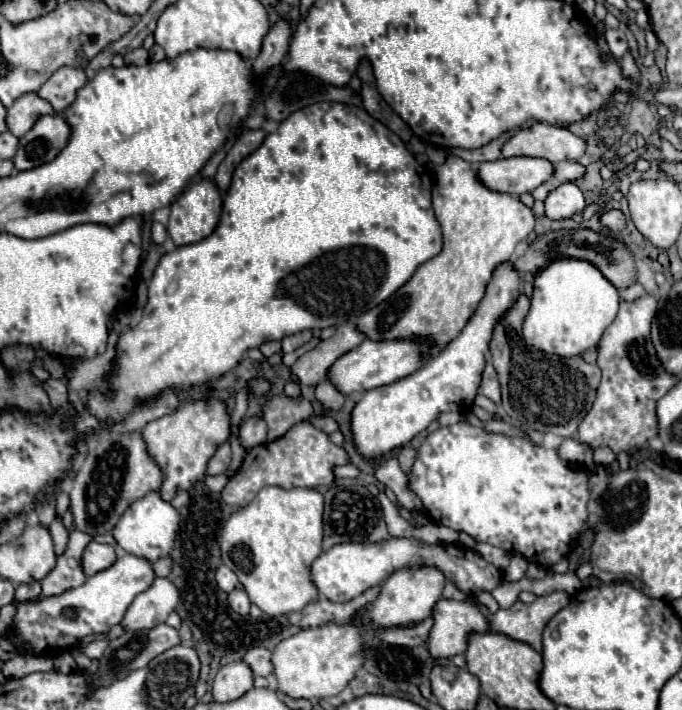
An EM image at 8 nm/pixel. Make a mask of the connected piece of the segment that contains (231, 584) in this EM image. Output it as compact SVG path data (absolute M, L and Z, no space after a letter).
M218 566L216 568L216 584L218 584L220 590L232 592L238 586L238 578L228 566Z

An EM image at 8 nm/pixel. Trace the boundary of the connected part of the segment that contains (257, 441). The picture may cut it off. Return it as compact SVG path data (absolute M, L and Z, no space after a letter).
M260 414L246 418L244 424L240 426L240 440L242 440L242 446L246 450L264 444L266 434L268 434L268 426L266 426L266 422L264 422L264 418Z

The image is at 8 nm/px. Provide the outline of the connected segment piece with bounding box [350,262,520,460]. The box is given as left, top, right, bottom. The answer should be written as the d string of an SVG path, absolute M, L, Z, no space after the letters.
M512 262L498 264L496 270L492 272L486 296L482 298L478 310L474 312L474 318L470 318L460 336L454 338L446 346L446 350L430 358L414 374L390 386L380 386L362 394L350 416L350 432L356 450L364 460L376 460L392 452L394 448L408 444L442 412L448 410L468 412L472 408L480 384L480 374L484 370L484 356L488 352L490 330L494 328L494 322L498 322L498 314L502 314L502 310L508 310L516 302L518 294L520 294L520 276L514 264Z

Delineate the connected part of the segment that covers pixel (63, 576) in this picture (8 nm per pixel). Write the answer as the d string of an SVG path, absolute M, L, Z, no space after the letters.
M70 530L70 540L64 554L58 556L54 570L42 580L42 596L54 596L68 588L76 588L84 582L80 558L88 542L90 534L84 534L80 530Z

